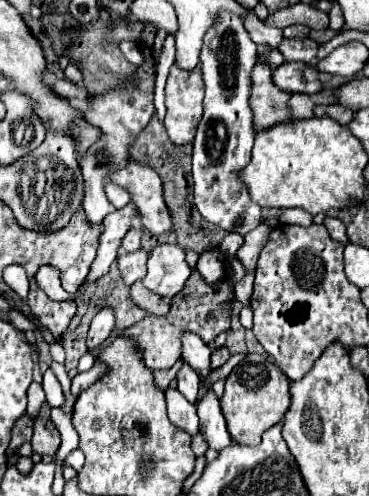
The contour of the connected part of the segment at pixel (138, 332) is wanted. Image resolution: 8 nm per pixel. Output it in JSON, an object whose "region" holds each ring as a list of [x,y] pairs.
{"region":[[[192,272],[192,276],[188,278],[184,290],[180,294],[176,294],[176,298],[172,298],[172,306],[170,312],[166,316],[146,316],[144,320],[136,322],[134,326],[126,328],[124,332],[128,336],[134,336],[140,340],[142,348],[144,348],[144,362],[150,370],[166,370],[172,368],[178,359],[181,358],[181,340],[180,334],[184,330],[192,330],[198,336],[202,336],[202,340],[206,344],[212,344],[214,338],[230,328],[230,310],[220,308],[222,302],[228,300],[228,296],[232,296],[232,286],[228,286],[228,282],[224,280],[220,284],[220,288],[214,292],[198,272]]]}

